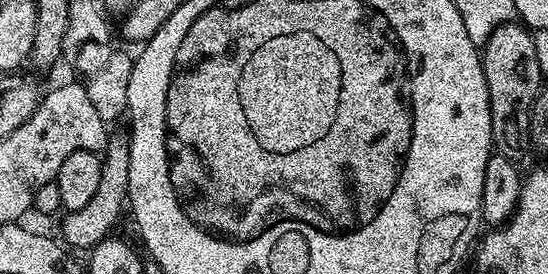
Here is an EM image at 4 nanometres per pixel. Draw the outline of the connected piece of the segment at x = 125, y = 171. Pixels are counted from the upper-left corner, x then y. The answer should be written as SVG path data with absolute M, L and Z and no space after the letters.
M114 133L103 151L98 189L82 208L66 213L67 218L63 222L61 234L59 233L60 241L74 251L88 252L93 249L95 244L110 237L122 212L125 212L128 203L129 182L129 139L124 133Z

